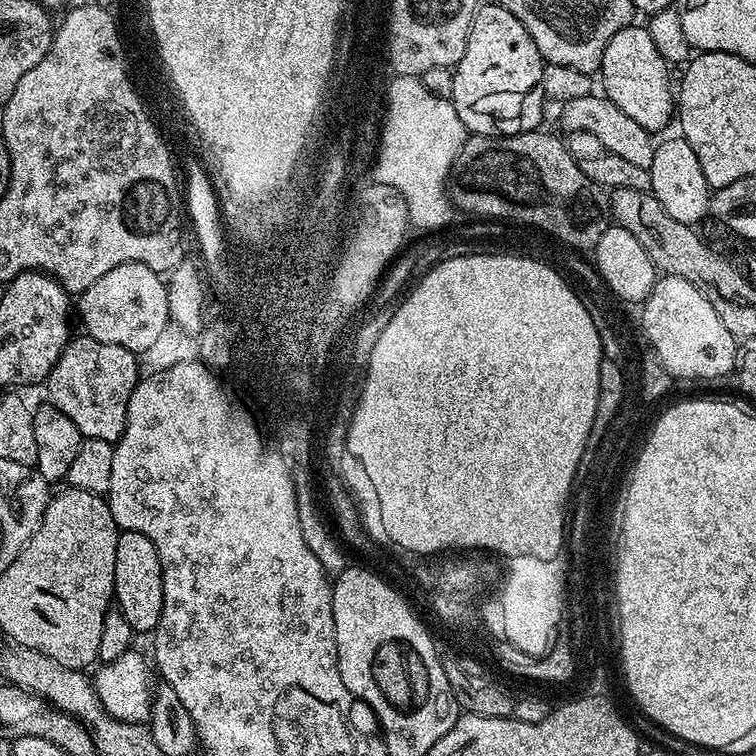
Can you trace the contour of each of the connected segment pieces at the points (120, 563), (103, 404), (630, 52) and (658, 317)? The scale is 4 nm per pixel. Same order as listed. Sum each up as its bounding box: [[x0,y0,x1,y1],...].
[[114,531,162,633],[46,334,141,445],[598,27,674,134],[644,275,738,381]]

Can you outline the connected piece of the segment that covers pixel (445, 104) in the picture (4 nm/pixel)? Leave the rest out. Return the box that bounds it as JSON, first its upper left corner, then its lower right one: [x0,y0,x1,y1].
[379,75,467,231]

